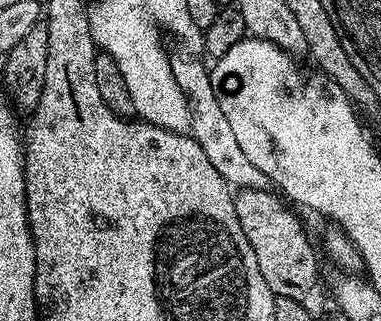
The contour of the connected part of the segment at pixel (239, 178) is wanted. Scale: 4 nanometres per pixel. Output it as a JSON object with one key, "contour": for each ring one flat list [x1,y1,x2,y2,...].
{"contour":[[176,55,169,58,170,68,176,79,177,87,184,92,189,103,190,121,193,124,192,138,202,146,208,161,212,161,214,168,224,177,234,189,250,189,263,182,263,175,248,157,244,157,244,149,234,143,232,137,232,125,226,123,227,118,220,110,219,102,216,100,212,90,209,68,202,62,190,55]]}

